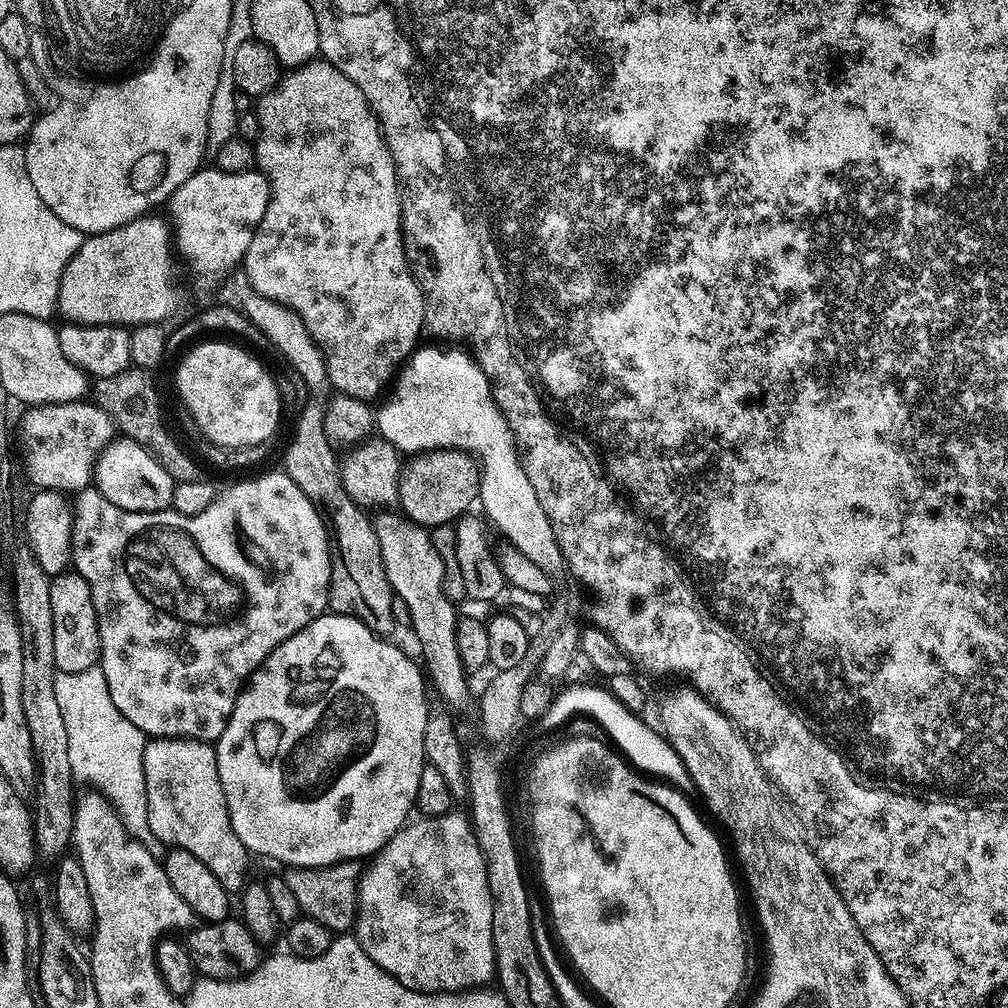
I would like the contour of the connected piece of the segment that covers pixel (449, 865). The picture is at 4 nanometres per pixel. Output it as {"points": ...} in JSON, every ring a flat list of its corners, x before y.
{"points":[[452,812,447,816,434,816,431,818,420,818,415,822,409,822,390,838,390,842,385,848,380,849,371,861,372,866,363,871,360,880,360,903,356,914,354,925,354,935,362,950,370,954,370,958,386,974,390,974,402,986,406,986,415,992,430,992,433,994,459,994,469,990,480,990,484,984,493,983,496,974,496,951,494,950,494,910,492,909,492,895,490,886,486,878,486,862,482,850,476,841,476,833,472,831,472,825,469,819,464,815,458,816,458,813]]}

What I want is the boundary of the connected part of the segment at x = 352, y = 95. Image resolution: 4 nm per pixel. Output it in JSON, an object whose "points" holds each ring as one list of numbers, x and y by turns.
{"points":[[323,58,312,60,309,64,304,64,303,67,292,70,287,73,277,84,275,91,269,92,266,96,259,97,258,100,258,115,260,117,261,134,254,142,256,149,256,168,264,173,264,177,268,180,268,185,272,193,270,194,270,202,266,206,266,214,262,214,262,222,258,222,258,226,254,230,254,238,250,242,250,246,246,250,244,259,242,261,242,270,250,278,250,282,254,286,254,290,258,290,258,294,262,294,266,298,270,298,274,302,284,304,290,310,294,310,298,314,298,318,302,318,302,322,306,322,306,328,310,330,310,334,314,338,316,344,319,344,321,350,324,351,324,360,328,363,328,373,332,382,333,389,339,395,353,396,359,400,366,400,369,402,375,401,375,396,380,391,383,393,389,387,390,381,397,375,398,369,407,361,408,357,416,351,420,332,425,331,424,327,424,291,420,289,420,284,417,282,416,277,413,276,411,267,404,253,404,227,402,226,402,210,404,205,402,203,402,189,400,187,400,180,396,176,396,167,394,166,394,158,390,154,390,150,384,141,384,135,380,129,380,123,376,120,376,114,369,106,368,100,362,94,362,90,358,90,358,86,354,86,354,82,350,82,350,78,346,78,346,74,342,74,342,70,338,70]]}

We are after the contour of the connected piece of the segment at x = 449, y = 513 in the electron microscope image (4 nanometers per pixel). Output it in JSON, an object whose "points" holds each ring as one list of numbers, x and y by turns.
{"points":[[445,450,443,452,427,452,416,454,412,460,403,465,400,474,400,502,399,511,413,524,429,530,439,524,452,524,469,511,471,504,477,503,480,494,480,471,476,462,465,452]]}

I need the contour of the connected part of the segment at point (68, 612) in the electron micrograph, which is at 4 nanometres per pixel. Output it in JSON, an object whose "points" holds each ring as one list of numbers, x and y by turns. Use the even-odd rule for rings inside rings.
{"points":[[74,570,51,577,50,607,54,613,54,662,57,669,61,672,77,672,97,667,100,662,98,618,86,578]]}

